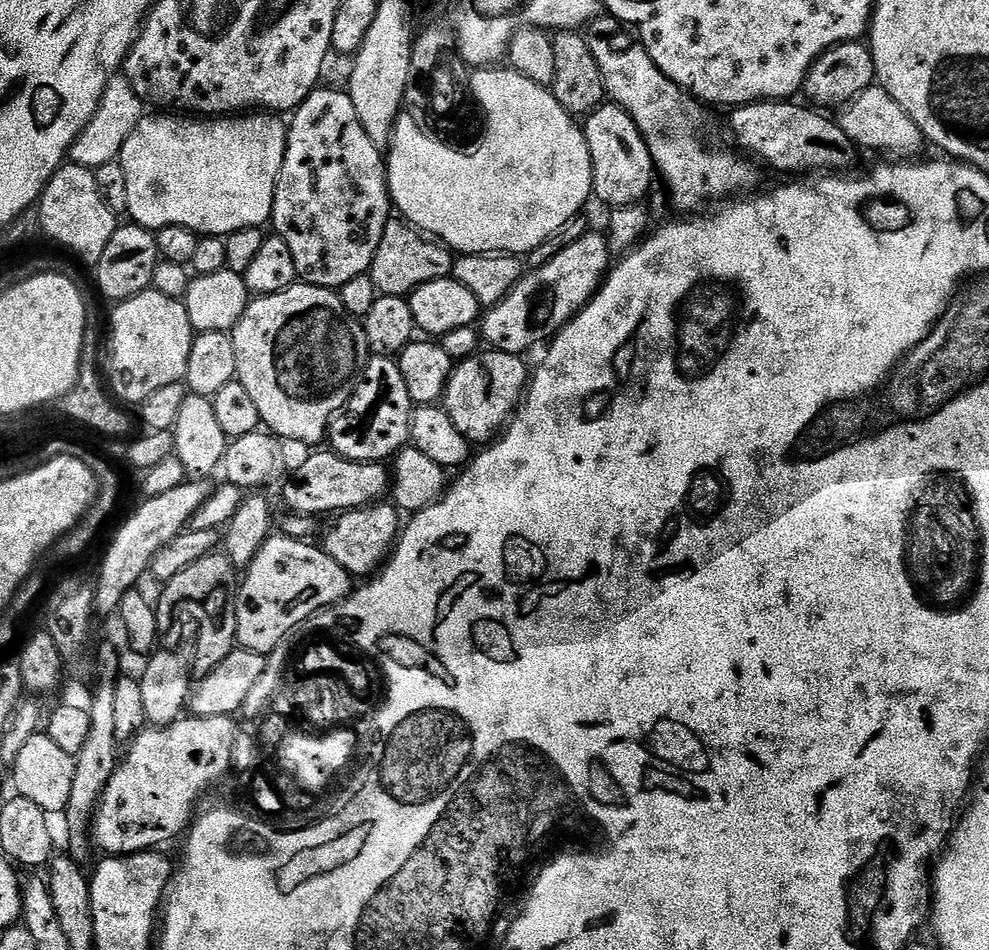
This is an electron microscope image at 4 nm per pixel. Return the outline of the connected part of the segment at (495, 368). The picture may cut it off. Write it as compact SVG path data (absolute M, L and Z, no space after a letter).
M480 350L453 367L442 407L450 422L458 426L458 434L468 439L469 445L484 446L495 440L515 416L530 379L530 368L520 360L523 359L514 352Z

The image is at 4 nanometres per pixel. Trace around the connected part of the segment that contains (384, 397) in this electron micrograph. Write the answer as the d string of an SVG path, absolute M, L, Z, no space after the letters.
M372 356L361 368L347 406L328 426L331 451L347 460L367 464L391 461L411 441L413 411L410 390L406 390L406 378L402 378L399 363L390 356Z

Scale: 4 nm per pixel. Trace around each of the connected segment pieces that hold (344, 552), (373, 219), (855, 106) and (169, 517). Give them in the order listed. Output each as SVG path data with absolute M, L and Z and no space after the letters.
M377 502L370 504L366 508L356 508L352 512L341 512L335 517L336 520L328 528L328 533L324 536L322 547L326 554L330 554L330 558L334 558L334 562L338 562L338 566L342 566L342 570L346 570L349 576L353 578L368 578L373 575L383 565L384 561L392 555L392 549L396 546L396 541L402 531L402 512L396 504L392 502Z
M317 87L299 108L291 113L287 125L288 145L276 183L276 197L270 221L275 235L290 246L294 254L296 275L305 284L338 290L350 278L365 275L374 262L378 242L382 242L384 227L394 212L392 195L388 192L388 170L381 149L370 142L370 134L362 130L354 102L347 91Z
M873 86L862 90L841 112L844 113L838 116L840 129L861 149L889 152L892 155L889 157L892 158L916 158L926 148L922 130L918 130L914 118L910 118L910 114L906 114L906 110L902 110L902 106L894 102L894 98L890 98L885 88Z
M186 482L166 494L149 496L144 505L121 526L100 564L100 581L94 584L94 612L97 617L119 613L120 603L127 592L151 569L152 559L171 542L175 536L192 524L192 515L206 502L213 485L208 482Z

